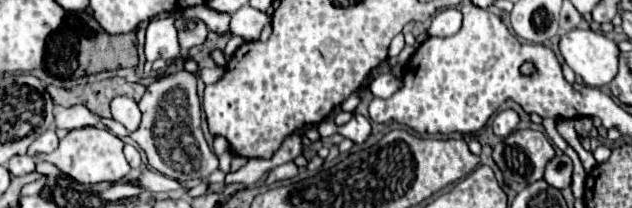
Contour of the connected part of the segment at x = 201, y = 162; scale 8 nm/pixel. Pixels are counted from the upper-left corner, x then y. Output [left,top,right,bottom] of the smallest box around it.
[129,71,219,181]

